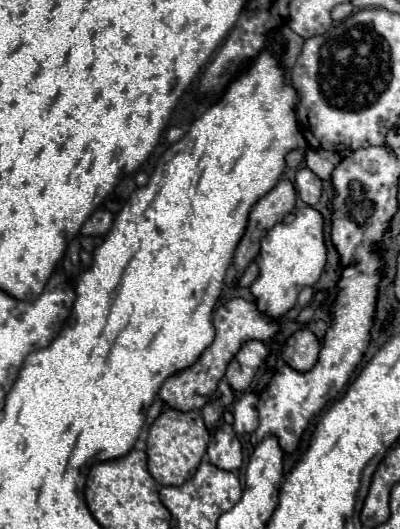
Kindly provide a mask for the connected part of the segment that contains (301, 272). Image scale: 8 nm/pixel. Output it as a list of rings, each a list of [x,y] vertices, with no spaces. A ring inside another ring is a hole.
[[[306,206],[296,212],[294,222],[276,224],[270,234],[262,238],[262,248],[258,256],[260,276],[250,286],[252,296],[256,298],[258,310],[268,316],[272,322],[280,320],[286,312],[290,312],[298,294],[304,286],[312,286],[318,282],[326,264],[326,246],[324,246],[324,218],[314,208]]]

